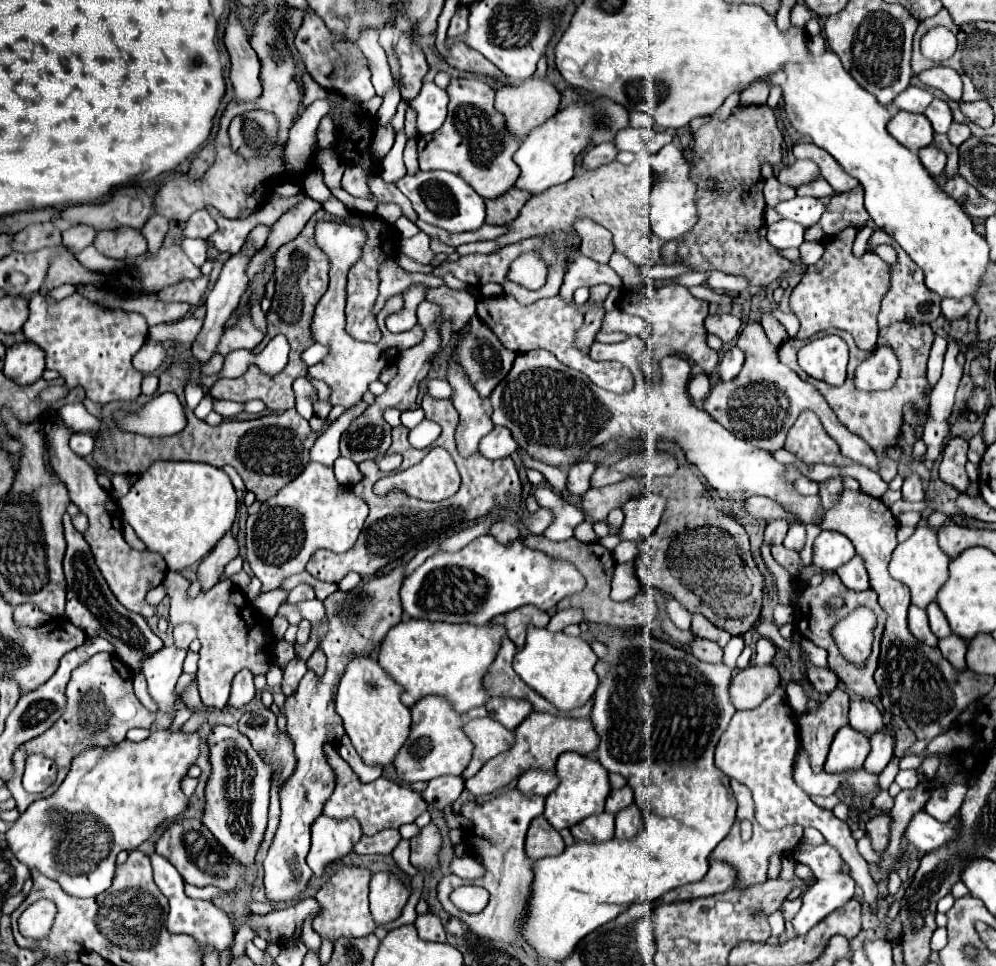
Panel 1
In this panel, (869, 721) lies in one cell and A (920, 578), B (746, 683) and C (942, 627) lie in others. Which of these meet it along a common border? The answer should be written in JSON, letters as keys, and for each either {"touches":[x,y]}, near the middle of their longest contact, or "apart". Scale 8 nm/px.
{"A":"apart","B":"apart","C":"apart"}

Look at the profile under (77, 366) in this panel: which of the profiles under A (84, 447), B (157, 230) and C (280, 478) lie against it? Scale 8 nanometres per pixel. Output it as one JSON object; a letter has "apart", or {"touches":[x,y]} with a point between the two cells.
{"A":"apart","B":"apart","C":{"touches":[116,401]}}

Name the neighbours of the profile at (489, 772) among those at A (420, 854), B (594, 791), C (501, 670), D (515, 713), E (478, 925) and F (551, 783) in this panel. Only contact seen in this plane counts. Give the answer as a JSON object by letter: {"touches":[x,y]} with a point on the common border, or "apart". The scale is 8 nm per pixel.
{"A":"apart","B":{"touches":[569,751]},"C":{"touches":[545,711]},"D":{"touches":[524,719]},"E":{"touches":[500,790]},"F":{"touches":[534,768]}}

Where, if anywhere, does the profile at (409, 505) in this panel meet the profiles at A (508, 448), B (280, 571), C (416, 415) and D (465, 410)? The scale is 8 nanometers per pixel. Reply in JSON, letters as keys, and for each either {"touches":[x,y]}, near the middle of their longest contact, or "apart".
{"A":{"touches":[493,459]},"B":{"touches":[366,516]},"C":{"touches":[423,410]},"D":{"touches":[455,431]}}

